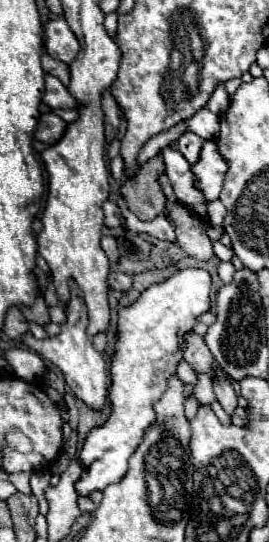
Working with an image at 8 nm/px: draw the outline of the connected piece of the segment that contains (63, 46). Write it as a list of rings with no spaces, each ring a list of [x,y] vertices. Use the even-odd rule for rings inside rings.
[[[65,18],[49,20],[45,26],[45,50],[51,58],[71,64],[79,54],[79,42]]]

